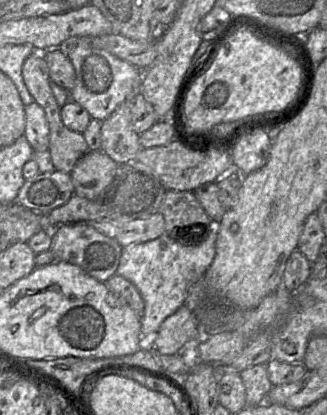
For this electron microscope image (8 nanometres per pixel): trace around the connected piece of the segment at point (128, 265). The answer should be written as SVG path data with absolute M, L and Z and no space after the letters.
M216 227L197 244L183 244L166 233L160 237L123 247L116 274L129 280L139 291L145 308L141 316L144 344L157 333L162 322L186 304L189 288L202 279L216 253Z

